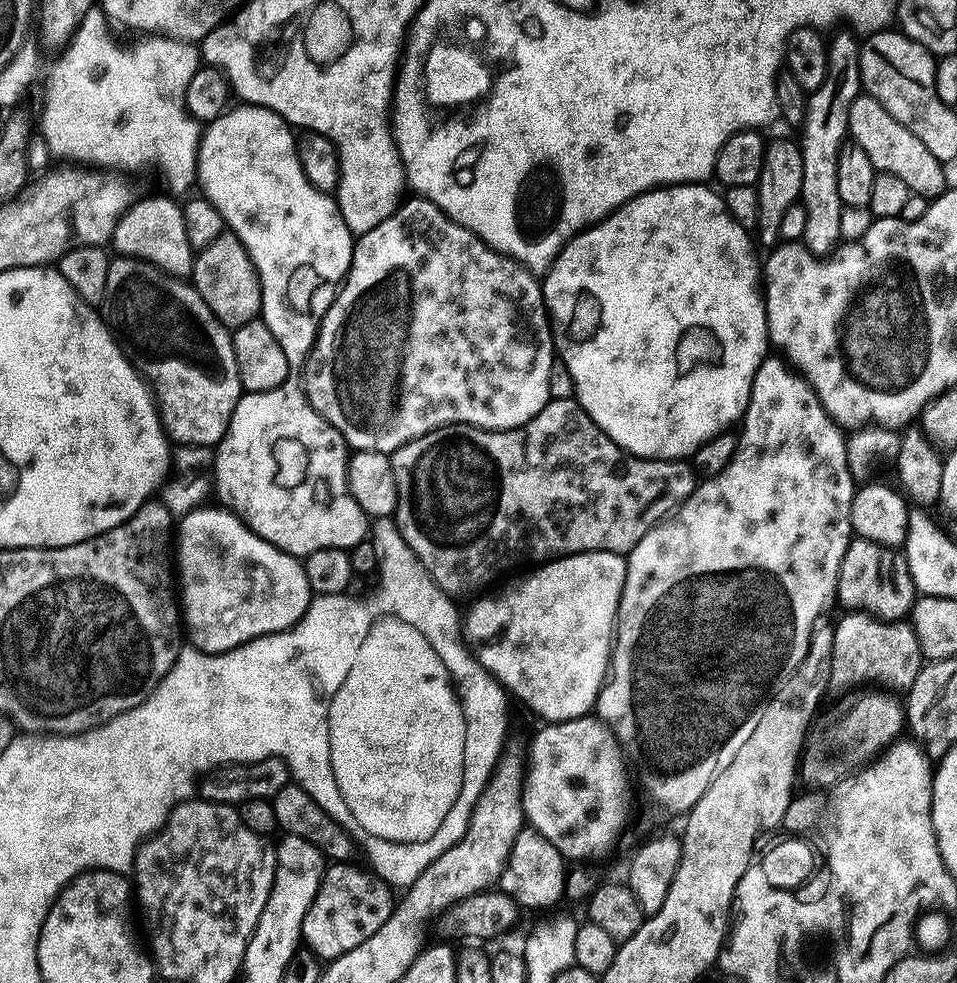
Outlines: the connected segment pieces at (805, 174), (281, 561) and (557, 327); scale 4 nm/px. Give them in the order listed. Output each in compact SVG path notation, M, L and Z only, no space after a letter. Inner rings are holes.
M843 31L828 44L828 77L822 82L822 86L818 86L807 97L808 108L804 112L802 125L804 133L798 136L802 154L802 190L799 203L806 210L806 230L802 242L817 254L827 253L833 247L832 240L842 234L840 219L845 205L841 204L838 194L838 154L841 144L845 143L848 136L850 106L862 92L861 41L849 31Z
M196 508L184 516L184 521L178 524L178 548L180 544L180 556L178 552L178 592L182 597L182 620L186 625L186 636L190 639L191 647L198 648L202 652L218 653L228 652L232 648L242 646L246 642L256 640L260 636L268 636L271 632L284 632L293 624L297 624L304 617L304 611L308 603L314 598L310 586L306 582L304 565L299 559L282 550L278 550L270 542L266 542L258 534L254 534L247 528L240 517L233 515L227 510L212 510L210 508Z
M697 182L697 183L695 183L695 184L673 184L673 185L671 185L671 186L661 186L661 187L659 187L659 188L653 188L653 189L652 189L652 191L650 191L650 192L644 192L644 193L642 193L642 195L640 195L640 196L633 196L633 197L632 197L632 199L630 199L630 200L628 200L628 201L627 201L627 202L625 202L625 204L624 204L624 205L622 205L622 207L621 207L621 208L618 208L618 209L616 209L616 211L615 211L615 212L612 212L612 213L611 213L611 214L609 214L609 215L608 215L608 217L606 217L606 219L604 219L604 220L600 220L600 221L598 221L598 223L596 223L596 224L593 224L593 225L592 225L592 227L590 227L590 228L586 228L586 229L584 229L584 231L582 231L582 232L580 232L580 233L578 233L578 234L577 234L577 236L575 236L575 237L574 237L574 238L573 238L573 239L572 239L572 240L569 240L569 241L568 241L568 243L567 243L567 244L565 244L565 246L564 246L564 248L563 248L563 249L562 249L562 250L561 250L561 252L560 252L560 253L558 253L558 255L556 255L556 261L555 261L555 262L553 262L553 263L552 263L552 267L551 267L551 268L549 268L549 269L548 269L548 271L547 271L547 273L546 273L546 275L545 275L545 276L544 276L544 277L543 277L543 280L542 280L542 291L543 291L543 293L544 293L544 307L545 307L545 309L546 309L546 311L547 311L547 313L548 313L548 315L549 315L549 317L550 317L550 323L551 323L551 326L552 326L552 334L553 334L553 337L554 337L554 348L555 348L555 351L556 351L556 352L557 352L557 353L558 353L558 356L559 356L559 359L561 359L561 360L563 360L563 361L564 361L564 364L565 364L565 366L567 366L567 367L568 367L568 369L569 369L569 370L570 370L570 374L571 374L571 375L572 375L572 381L573 381L573 382L574 382L574 386L575 386L575 387L576 387L576 391L575 391L575 393L574 393L574 396L575 396L575 399L576 399L576 400L577 400L577 401L578 401L578 402L579 402L579 403L580 403L580 404L581 404L581 405L582 405L582 406L583 406L583 407L584 407L584 409L586 409L586 410L587 410L587 411L588 411L588 413L589 413L589 414L590 414L590 418L591 418L591 419L592 419L592 421L593 421L593 422L594 422L594 423L595 423L595 424L596 424L596 425L597 425L597 426L599 426L599 428L600 428L600 429L601 429L601 430L602 430L602 431L603 431L603 432L604 432L604 433L606 433L606 435L607 435L607 436L609 436L609 437L610 437L610 438L611 438L611 439L612 439L612 440L613 440L613 441L614 441L614 443L615 443L615 444L616 444L616 445L618 445L618 446L619 446L619 448L622 448L622 449L624 449L624 451L626 451L626 452L629 452L629 454L630 454L630 455L631 455L631 456L641 456L641 457L642 457L642 459L644 459L644 460L679 460L679 461L683 461L683 460L684 460L684 459L685 459L685 458L690 458L690 457L691 457L691 456L693 456L693 455L694 455L694 453L696 453L696 451L697 451L697 450L699 450L699 448L701 448L701 447L702 447L702 446L703 446L703 444L705 444L705 443L707 443L707 441L708 441L708 440L712 440L712 439L713 439L713 438L714 438L714 437L715 437L715 436L718 436L718 435L720 435L720 433L721 433L721 432L727 432L727 431L729 431L729 429L731 429L731 428L732 428L732 427L733 427L733 426L732 426L732 425L731 425L731 424L732 424L732 423L734 423L734 422L735 422L735 420L736 420L736 423L737 423L737 421L739 421L739 420L740 420L740 419L741 419L741 417L743 417L743 415L744 415L744 413L745 413L745 412L747 412L747 410L748 410L748 399L749 399L749 398L750 398L750 394L751 394L751 393L752 393L752 383L753 383L753 382L754 382L754 378L755 378L755 377L756 377L756 372L757 372L757 371L758 371L758 369L760 369L760 364L761 364L761 363L762 363L762 362L763 362L763 361L764 361L764 359L765 359L765 358L766 358L766 357L767 357L767 356L768 356L768 355L769 355L769 352L770 352L770 341L769 341L769 338L768 338L768 310L767 310L767 307L766 307L766 301L765 301L765 298L764 298L764 293L763 293L763 291L762 291L762 264L761 264L761 261L760 261L760 260L759 260L759 259L758 259L758 260L757 260L757 261L756 261L756 248L757 248L757 245L756 245L756 244L755 244L755 243L754 243L754 240L753 240L753 244L754 244L754 245L752 245L752 240L751 240L751 238L750 238L750 237L748 237L748 236L751 236L751 235L750 235L750 232L749 232L749 229L746 229L746 228L744 228L744 227L742 227L742 225L741 225L741 224L739 224L739 223L738 223L738 222L737 222L737 220L735 220L735 218L734 218L734 217L733 217L733 216L732 216L732 215L731 215L731 214L730 214L730 210L729 210L729 209L728 209L728 207L727 207L727 206L726 206L726 205L725 205L725 204L724 204L724 198L723 198L723 195L721 195L721 193L720 193L720 192L719 192L719 191L717 191L717 192L715 192L715 190L714 190L714 189L712 189L712 188L707 188L707 187L708 187L708 186L709 186L709 185L708 185L708 184L707 184L707 183L704 183L704 182Z

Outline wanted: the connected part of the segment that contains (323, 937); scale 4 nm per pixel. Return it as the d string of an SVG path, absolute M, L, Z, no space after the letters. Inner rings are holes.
M336 862L325 871L318 894L302 922L300 935L306 948L308 944L307 951L324 962L336 960L354 950L354 946L362 946L388 921L394 907L393 889L371 871L363 872L354 865Z

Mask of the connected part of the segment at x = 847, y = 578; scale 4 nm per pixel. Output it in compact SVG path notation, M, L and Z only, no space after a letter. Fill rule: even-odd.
M853 538L848 541L848 549L838 570L836 599L839 607L844 607L848 612L864 612L878 620L900 622L911 613L918 593L907 562L895 547Z

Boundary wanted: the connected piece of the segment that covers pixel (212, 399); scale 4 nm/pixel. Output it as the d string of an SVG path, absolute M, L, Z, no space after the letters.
M116 258L109 263L102 305L108 330L127 360L132 361L132 367L146 381L165 433L180 446L219 445L228 434L228 424L242 395L232 332L218 322L210 306L206 306L204 299L196 293L195 287L183 279L169 279L165 288L155 288L152 284L132 284L129 288L120 288L120 276L136 276L140 272L139 267L141 265L132 258Z

